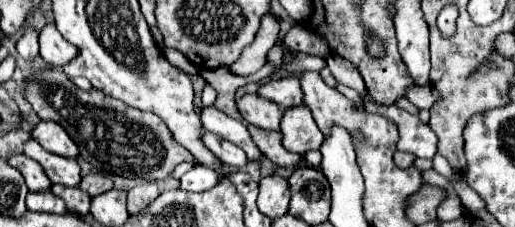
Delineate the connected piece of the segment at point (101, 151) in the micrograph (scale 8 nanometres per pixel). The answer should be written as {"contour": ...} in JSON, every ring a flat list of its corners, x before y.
{"contour":[[61,69,39,71,29,79,25,85,25,99,41,119,59,123,77,143,81,157,107,175,161,181,173,173,175,165,193,161,193,155,171,137,167,125,157,115,123,105,123,101,99,93,99,89,83,91,75,87]]}

